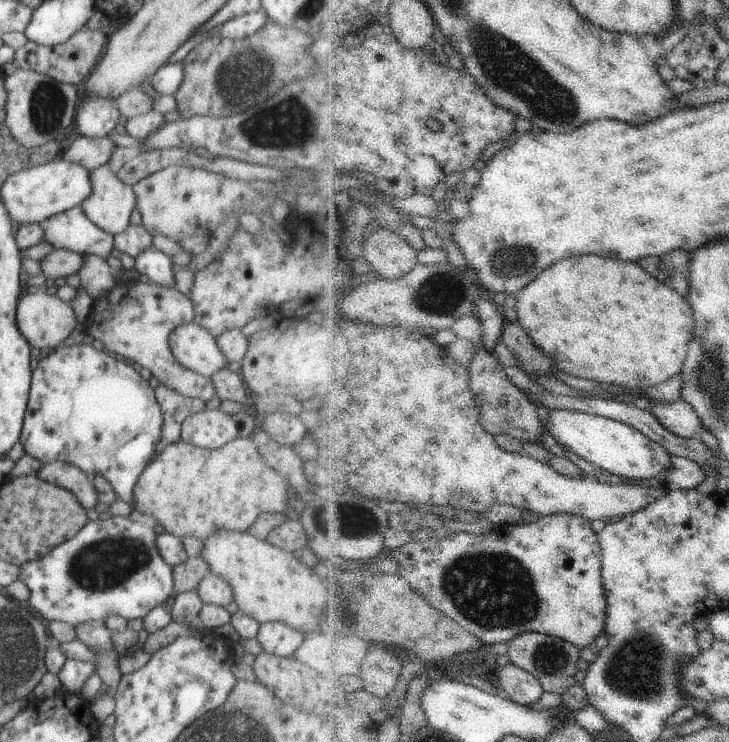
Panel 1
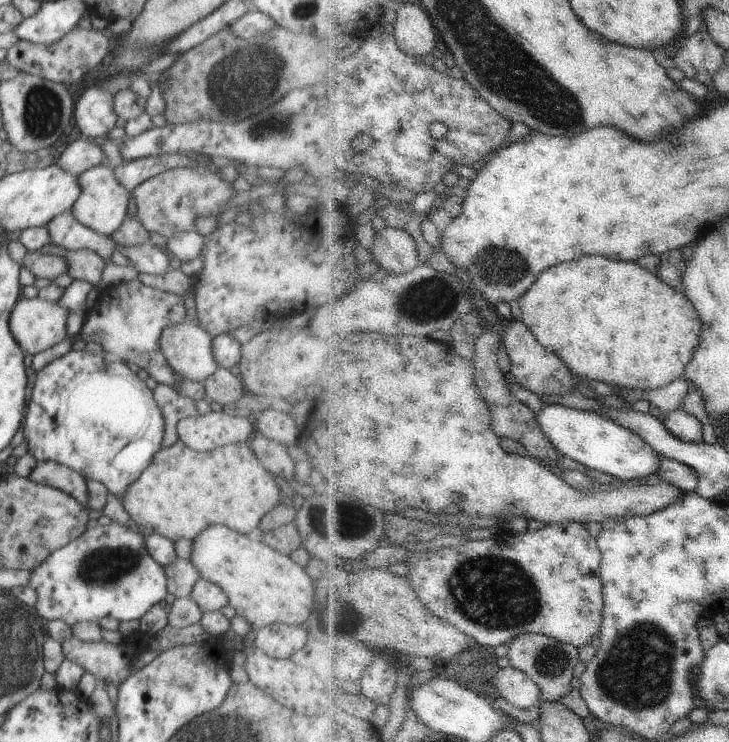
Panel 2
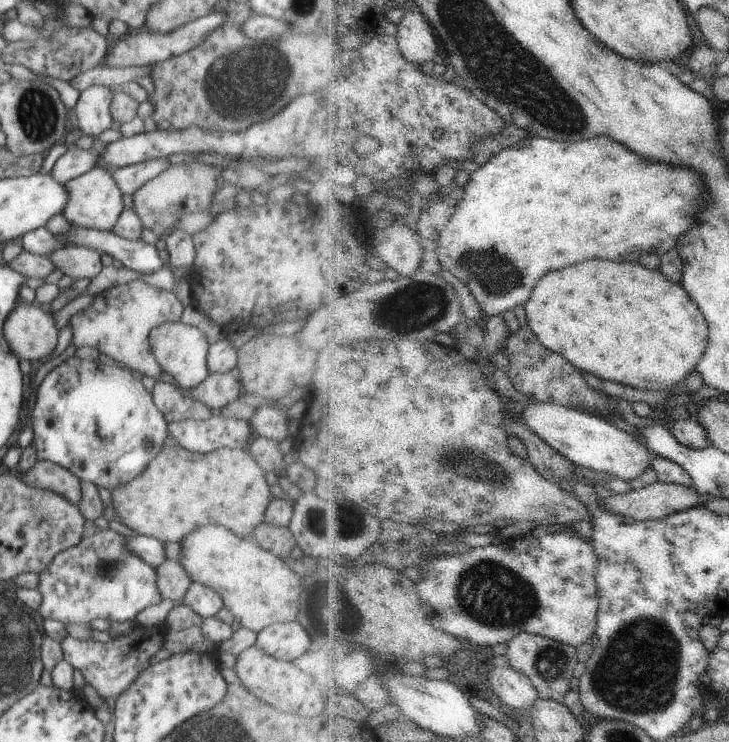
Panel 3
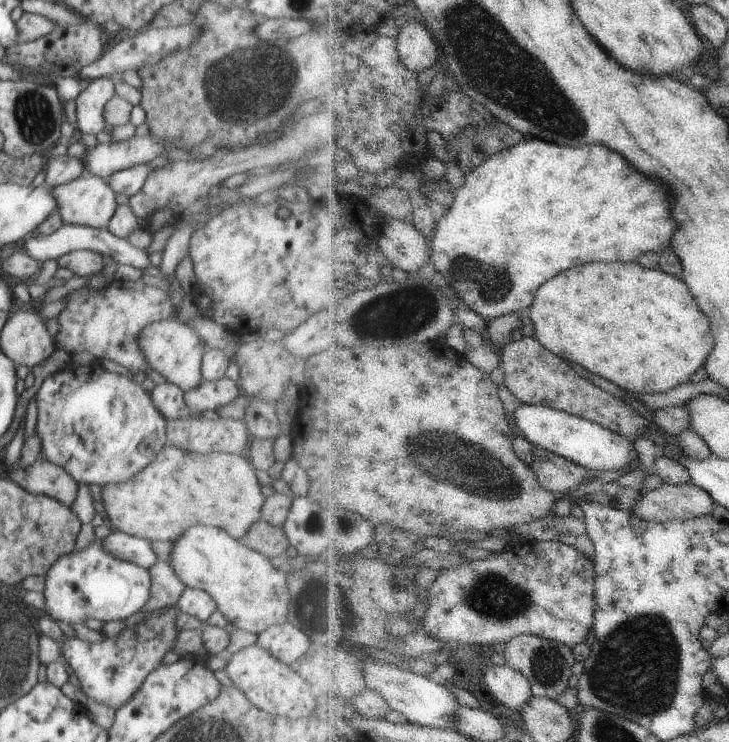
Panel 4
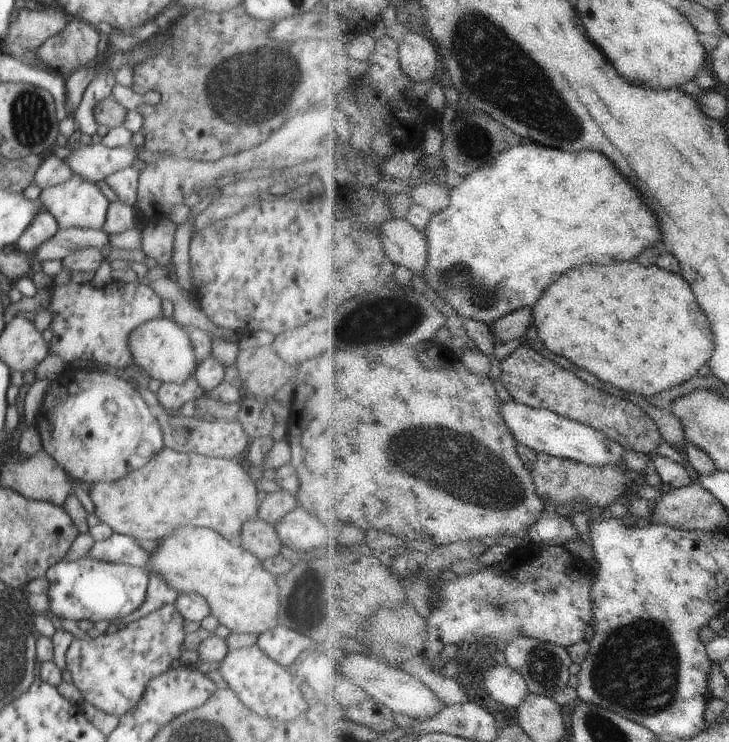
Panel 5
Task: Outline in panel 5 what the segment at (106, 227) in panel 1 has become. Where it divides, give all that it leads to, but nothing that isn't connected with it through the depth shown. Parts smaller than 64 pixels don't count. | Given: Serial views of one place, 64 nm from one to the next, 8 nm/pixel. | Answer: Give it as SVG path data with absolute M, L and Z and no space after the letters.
M78 175L65 180L59 185L42 189L39 200L43 208L56 220L60 229L78 227L79 229L102 229L105 223L109 201L98 190L95 183L83 181Z

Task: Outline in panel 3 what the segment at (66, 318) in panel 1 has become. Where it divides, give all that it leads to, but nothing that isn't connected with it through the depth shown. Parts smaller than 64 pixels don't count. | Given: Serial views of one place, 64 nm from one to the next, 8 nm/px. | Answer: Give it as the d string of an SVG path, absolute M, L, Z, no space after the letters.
M20 301L14 310L7 316L5 323L3 324L3 332L6 338L6 342L9 344L9 349L19 358L19 360L28 360L28 362L36 362L36 360L41 360L47 358L49 354L54 352L56 344L58 342L58 331L56 329L56 324L54 320L50 317L50 313L53 312L44 312L40 305L35 302L25 303Z

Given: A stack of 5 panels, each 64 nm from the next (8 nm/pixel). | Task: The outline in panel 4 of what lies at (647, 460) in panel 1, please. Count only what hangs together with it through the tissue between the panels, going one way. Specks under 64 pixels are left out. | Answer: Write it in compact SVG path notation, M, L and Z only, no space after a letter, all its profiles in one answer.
M521 403L513 414L513 420L523 433L524 438L535 444L536 447L551 450L574 462L583 464L586 468L612 471L630 466L631 471L636 466L640 466L639 460L636 462L638 450L628 437L572 413L544 405Z

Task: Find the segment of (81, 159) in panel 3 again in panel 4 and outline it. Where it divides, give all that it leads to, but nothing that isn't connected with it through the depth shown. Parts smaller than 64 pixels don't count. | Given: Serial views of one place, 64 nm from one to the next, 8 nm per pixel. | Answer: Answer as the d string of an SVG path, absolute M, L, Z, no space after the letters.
M60 155L49 158L43 166L45 186L53 189L55 186L66 184L78 178L85 170L85 162L76 157Z

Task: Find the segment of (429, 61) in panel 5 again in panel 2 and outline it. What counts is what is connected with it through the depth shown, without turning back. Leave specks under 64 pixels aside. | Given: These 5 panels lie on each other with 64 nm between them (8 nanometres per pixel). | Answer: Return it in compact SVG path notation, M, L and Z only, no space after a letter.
M404 4L398 8L395 34L408 54L422 58L434 54L438 44L436 27L434 18L422 4Z

